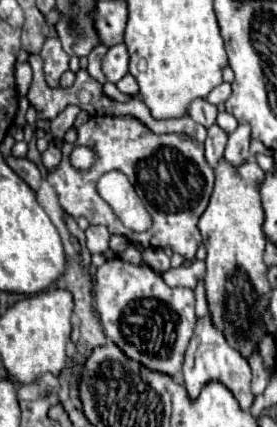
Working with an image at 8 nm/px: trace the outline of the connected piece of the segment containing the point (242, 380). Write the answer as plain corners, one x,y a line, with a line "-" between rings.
209,315
197,319
195,333
193,333
189,347
185,351
183,381
185,381
187,393
191,399
195,399
199,395
201,387
209,381
221,381
237,397
243,411
249,411
253,405
253,399
255,399
255,395
251,393
251,367
249,367
247,359
227,343
225,335
213,325

